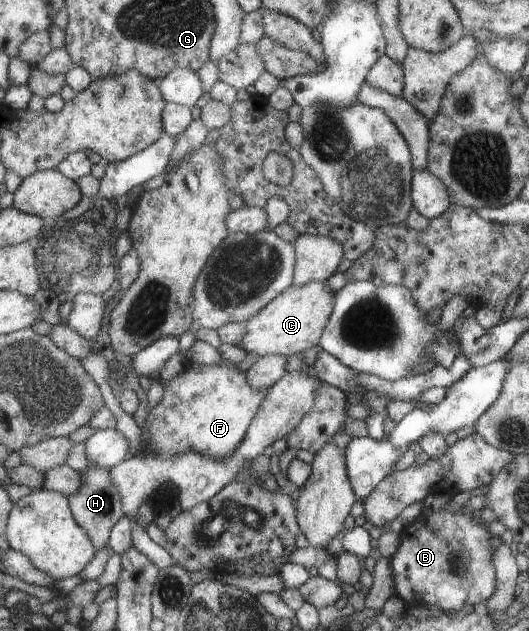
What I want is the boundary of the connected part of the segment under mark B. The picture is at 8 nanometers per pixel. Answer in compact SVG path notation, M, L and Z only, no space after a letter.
M461 507L456 513L449 510L425 510L400 532L401 544L397 552L390 558L394 580L395 595L409 604L423 602L437 604L445 612L457 612L465 604L475 606L485 602L495 592L496 572L492 563L494 550L491 539L494 535L485 530L483 523L476 524L471 517L473 512L467 507Z

